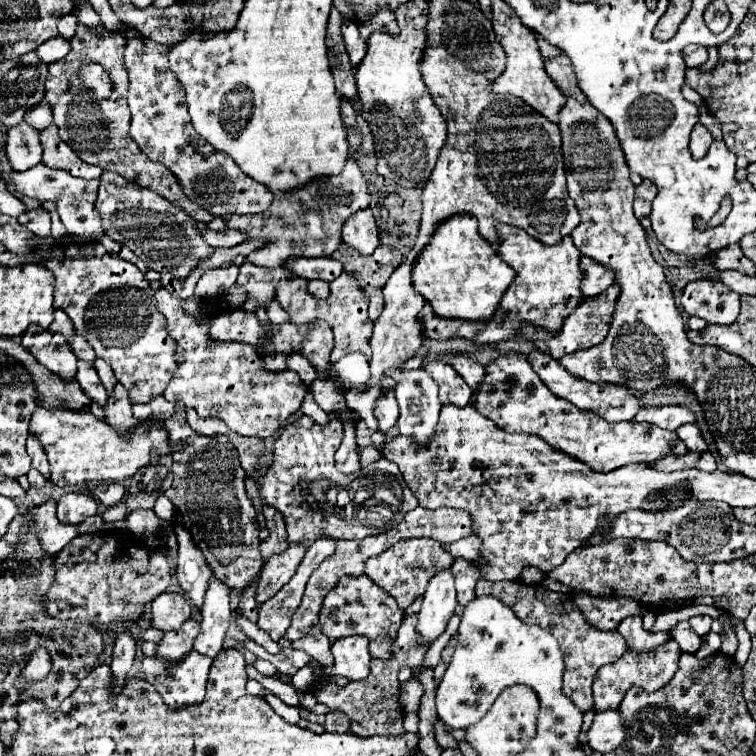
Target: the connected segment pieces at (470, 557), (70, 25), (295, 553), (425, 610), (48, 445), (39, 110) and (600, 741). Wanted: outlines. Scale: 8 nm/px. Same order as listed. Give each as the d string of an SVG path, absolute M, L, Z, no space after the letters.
M468 535L468 537L460 539L460 541L444 545L444 549L452 557L462 557L466 561L478 561L478 537L474 537L474 535Z
M62 17L62 21L58 21L58 31L66 39L72 39L74 37L76 27L78 27L78 21L72 19L72 17Z
M290 545L288 551L276 553L264 563L260 581L256 585L256 605L258 607L266 603L272 595L276 595L292 579L304 553L306 553L304 545Z
M450 569L430 579L428 591L422 599L422 609L416 623L416 643L432 645L444 631L456 609L456 589Z
M38 409L30 419L30 433L40 439L44 447L50 467L52 467L52 483L58 487L66 485L84 485L84 483L100 483L100 481L124 481L130 479L140 467L148 465L150 451L156 447L160 453L170 453L168 433L158 427L146 427L140 423L134 433L128 437L120 437L112 425L98 421L94 415L66 411L66 409Z
M42 99L36 107L28 109L26 115L24 115L24 121L26 121L30 127L34 127L36 131L46 129L46 127L52 123L52 109L50 109L50 105L46 103L46 99Z
M618 709L598 711L594 715L594 723L588 731L588 745L594 751L610 753L616 751L626 739L626 727L624 717Z

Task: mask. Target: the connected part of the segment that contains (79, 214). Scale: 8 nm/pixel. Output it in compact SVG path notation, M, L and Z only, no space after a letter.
M40 165L40 169L30 169L26 173L10 173L10 181L14 183L14 189L26 197L38 199L40 203L44 203L44 201L56 203L56 211L58 211L64 227L68 229L68 233L84 237L84 239L100 239L106 235L100 213L94 211L96 193L98 193L98 185L100 185L98 179L78 181L76 177L70 177L70 173L62 173L62 171L50 169L46 165Z

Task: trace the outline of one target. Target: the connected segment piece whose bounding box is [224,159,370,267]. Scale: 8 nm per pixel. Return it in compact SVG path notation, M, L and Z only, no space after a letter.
M354 159L346 163L346 169L338 177L322 177L322 181L310 181L302 189L294 193L286 193L282 197L274 197L270 209L266 213L250 215L250 217L224 217L228 227L246 233L250 239L270 237L270 245L262 251L254 251L250 261L262 267L282 267L284 261L292 255L306 257L326 257L336 251L342 243L342 225L344 221L362 209L370 207L370 189L368 183L356 165Z

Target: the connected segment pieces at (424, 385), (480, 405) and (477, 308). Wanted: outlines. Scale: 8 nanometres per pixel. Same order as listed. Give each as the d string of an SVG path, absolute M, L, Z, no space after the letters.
M388 369L384 373L386 377L392 377L396 381L396 399L400 405L400 417L398 417L398 431L400 435L410 435L414 437L418 443L426 443L436 429L438 423L438 415L440 415L440 399L438 399L438 385L436 381L424 371L424 369Z
M502 355L486 367L484 383L476 393L476 409L492 419L500 429L508 433L536 433L554 449L570 453L574 459L586 463L590 469L608 473L634 461L658 461L666 455L686 455L688 447L678 439L674 431L660 429L650 423L608 423L596 413L586 413L570 401L554 397L540 377L534 373L526 357Z
M452 217L438 225L432 241L420 253L412 269L414 289L432 305L442 319L466 319L488 323L500 307L502 295L512 285L516 271L504 263L496 249L478 233L478 219Z

